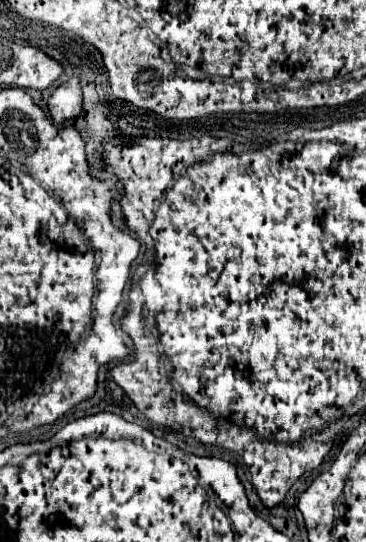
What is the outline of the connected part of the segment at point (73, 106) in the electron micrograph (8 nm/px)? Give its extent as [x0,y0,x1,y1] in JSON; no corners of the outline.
[48,79,82,125]

